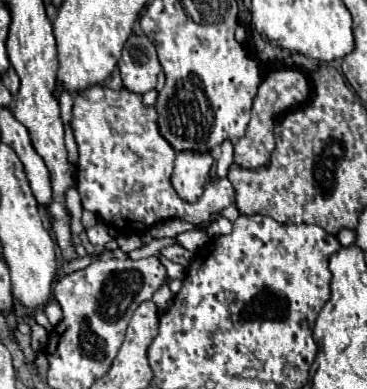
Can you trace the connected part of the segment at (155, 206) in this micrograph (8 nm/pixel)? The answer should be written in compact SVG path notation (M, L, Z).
M95 85L85 89L83 93L75 95L73 103L73 119L71 127L75 133L75 141L79 147L79 161L75 167L75 183L77 191L81 195L83 209L93 211L99 215L99 219L117 229L123 235L143 235L147 229L159 221L167 219L183 219L187 223L199 225L209 219L211 213L223 211L235 201L235 189L225 177L211 177L205 185L203 195L195 203L187 203L181 199L173 185L171 185L171 171L173 171L173 161L175 161L175 149L159 135L159 125L157 125L157 111L155 107L145 107L143 97L135 95L133 91L121 89L113 91L105 85Z

